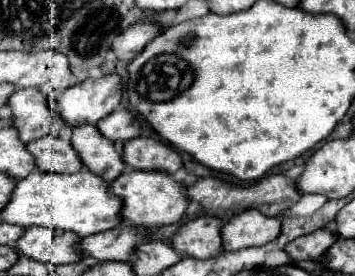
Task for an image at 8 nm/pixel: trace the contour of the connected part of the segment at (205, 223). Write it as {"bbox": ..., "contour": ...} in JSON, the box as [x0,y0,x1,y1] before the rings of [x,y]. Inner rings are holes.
{"bbox":[170,215,222,259],"contour":[[[202,215],[180,225],[180,229],[172,235],[170,245],[180,255],[198,257],[198,259],[216,257],[218,253],[222,253],[220,229],[222,229],[220,219]]]}

